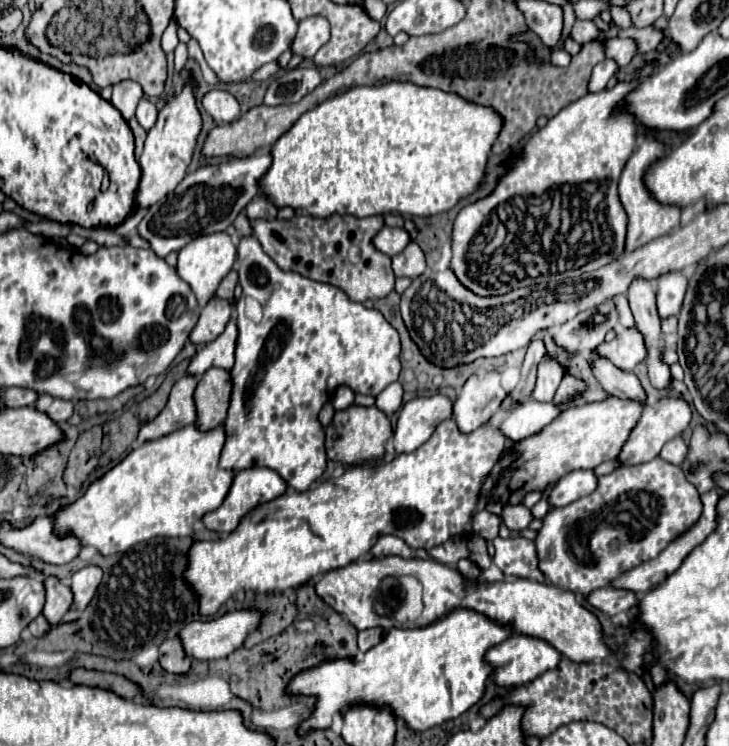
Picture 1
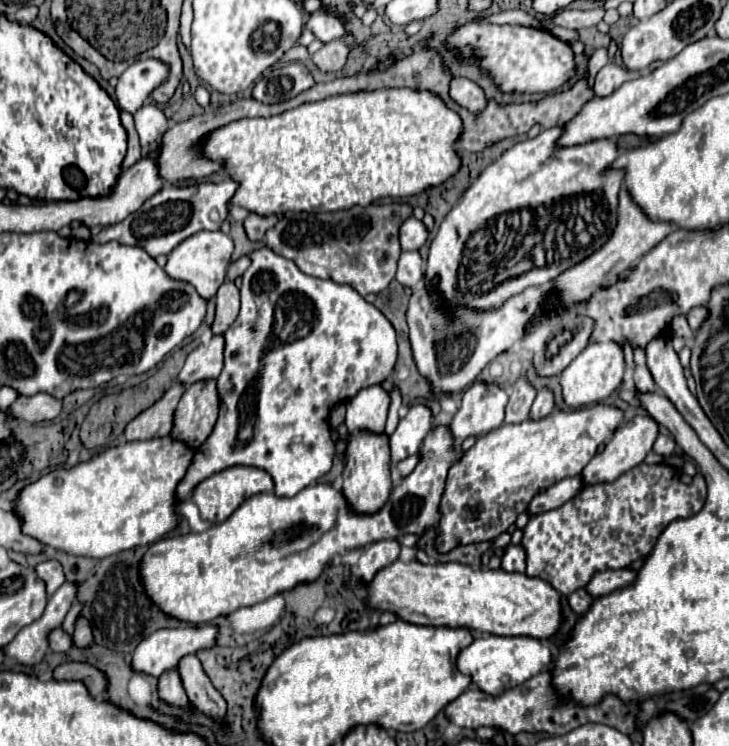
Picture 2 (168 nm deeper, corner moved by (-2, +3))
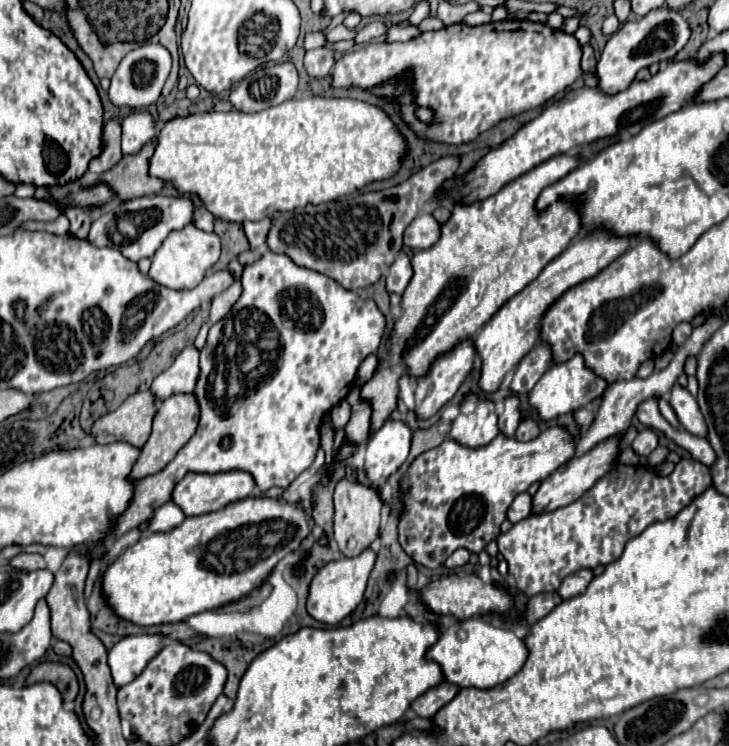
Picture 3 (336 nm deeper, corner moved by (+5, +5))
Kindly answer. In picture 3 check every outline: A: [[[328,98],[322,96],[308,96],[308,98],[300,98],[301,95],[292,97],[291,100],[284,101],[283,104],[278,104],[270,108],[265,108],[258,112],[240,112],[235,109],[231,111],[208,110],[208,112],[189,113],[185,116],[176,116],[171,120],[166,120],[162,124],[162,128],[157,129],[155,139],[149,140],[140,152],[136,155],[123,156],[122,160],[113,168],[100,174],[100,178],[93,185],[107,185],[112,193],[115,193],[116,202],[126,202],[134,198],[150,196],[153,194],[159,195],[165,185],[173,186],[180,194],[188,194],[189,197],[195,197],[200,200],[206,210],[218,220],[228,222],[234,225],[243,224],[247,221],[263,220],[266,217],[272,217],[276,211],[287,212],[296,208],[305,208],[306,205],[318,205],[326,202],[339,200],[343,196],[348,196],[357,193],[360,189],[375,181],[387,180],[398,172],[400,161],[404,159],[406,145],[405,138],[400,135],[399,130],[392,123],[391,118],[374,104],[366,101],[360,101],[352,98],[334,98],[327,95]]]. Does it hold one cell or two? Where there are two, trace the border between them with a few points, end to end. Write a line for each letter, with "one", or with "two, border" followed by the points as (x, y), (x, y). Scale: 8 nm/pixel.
A: two, border (155, 139), (154, 150), (147, 161), (147, 170), (153, 176), (158, 177), (164, 185)

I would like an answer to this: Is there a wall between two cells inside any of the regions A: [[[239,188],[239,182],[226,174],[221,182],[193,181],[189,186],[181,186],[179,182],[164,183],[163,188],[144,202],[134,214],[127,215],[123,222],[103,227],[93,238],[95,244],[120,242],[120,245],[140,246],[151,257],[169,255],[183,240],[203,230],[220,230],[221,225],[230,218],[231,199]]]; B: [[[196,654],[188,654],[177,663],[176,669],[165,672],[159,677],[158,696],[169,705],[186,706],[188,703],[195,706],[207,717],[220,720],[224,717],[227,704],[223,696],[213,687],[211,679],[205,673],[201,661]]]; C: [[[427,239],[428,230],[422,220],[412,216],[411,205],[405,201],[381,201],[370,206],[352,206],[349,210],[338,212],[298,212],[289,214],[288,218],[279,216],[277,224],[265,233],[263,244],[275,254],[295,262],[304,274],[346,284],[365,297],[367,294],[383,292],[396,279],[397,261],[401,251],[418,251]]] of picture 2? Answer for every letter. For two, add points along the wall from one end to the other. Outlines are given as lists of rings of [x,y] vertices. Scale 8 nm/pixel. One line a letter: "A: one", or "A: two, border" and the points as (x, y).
A: one
B: two, border (176, 669), (182, 686), (188, 702)
C: two, border (411, 216), (398, 229), (397, 238), (401, 250)

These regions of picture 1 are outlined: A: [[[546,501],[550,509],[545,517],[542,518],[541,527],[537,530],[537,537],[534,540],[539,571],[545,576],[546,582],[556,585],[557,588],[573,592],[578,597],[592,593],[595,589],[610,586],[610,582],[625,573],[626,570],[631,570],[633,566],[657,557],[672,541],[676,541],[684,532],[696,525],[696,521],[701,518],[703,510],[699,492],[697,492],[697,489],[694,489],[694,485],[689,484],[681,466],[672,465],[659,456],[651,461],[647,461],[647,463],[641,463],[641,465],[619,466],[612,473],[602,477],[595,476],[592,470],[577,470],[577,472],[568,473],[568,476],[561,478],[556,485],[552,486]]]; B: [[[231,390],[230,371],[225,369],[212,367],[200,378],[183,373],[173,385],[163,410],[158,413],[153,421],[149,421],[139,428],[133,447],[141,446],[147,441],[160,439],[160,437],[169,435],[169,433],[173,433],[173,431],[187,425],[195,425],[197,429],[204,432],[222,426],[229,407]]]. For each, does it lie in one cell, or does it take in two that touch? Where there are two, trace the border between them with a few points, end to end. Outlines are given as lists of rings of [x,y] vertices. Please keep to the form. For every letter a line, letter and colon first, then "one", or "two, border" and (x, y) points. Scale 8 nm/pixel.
A: two, border (598, 477), (596, 486), (590, 493), (563, 506), (550, 508)
B: two, border (198, 378), (192, 395), (195, 409), (194, 424)

